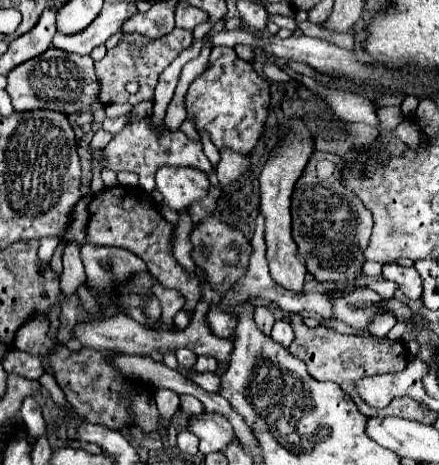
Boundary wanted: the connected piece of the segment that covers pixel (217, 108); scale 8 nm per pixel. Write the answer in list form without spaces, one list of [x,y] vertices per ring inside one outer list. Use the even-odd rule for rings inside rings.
[[[219,46],[211,50],[207,70],[191,82],[185,104],[187,112],[195,116],[197,130],[207,130],[217,148],[227,146],[239,154],[249,154],[261,136],[267,116],[269,82],[263,80],[249,62],[243,62],[235,50]]]

